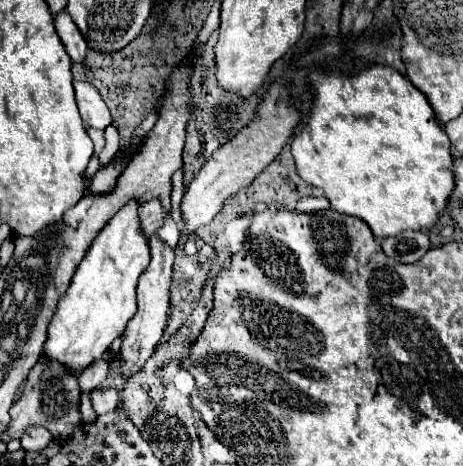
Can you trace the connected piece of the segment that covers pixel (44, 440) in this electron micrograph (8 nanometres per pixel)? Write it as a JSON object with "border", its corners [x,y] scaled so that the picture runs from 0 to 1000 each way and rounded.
{"border":[[[65,918],[65,927],[52,927],[48,957],[56,966],[91,966],[112,948],[112,931],[99,918]]]}

